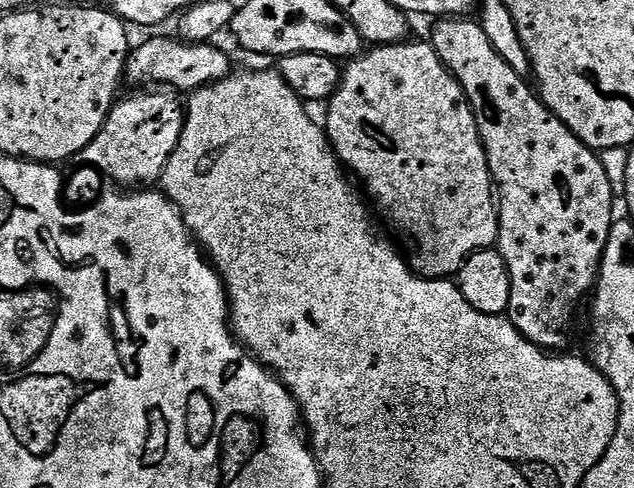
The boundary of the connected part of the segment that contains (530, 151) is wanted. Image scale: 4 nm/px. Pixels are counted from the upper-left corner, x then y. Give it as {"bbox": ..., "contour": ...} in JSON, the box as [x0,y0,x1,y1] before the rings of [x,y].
{"bbox":[429,18,615,354],"contour":[[[443,18],[438,21],[439,24],[435,28],[435,33],[429,37],[429,43],[434,48],[435,53],[439,55],[439,61],[455,76],[455,81],[463,87],[463,92],[467,95],[467,101],[471,103],[471,109],[475,115],[475,121],[479,127],[479,137],[485,146],[485,154],[489,162],[489,170],[494,187],[497,189],[497,207],[499,209],[499,238],[497,241],[497,251],[505,258],[505,266],[509,270],[509,278],[511,279],[511,293],[509,294],[509,306],[507,312],[511,324],[516,330],[522,334],[531,344],[546,350],[548,353],[555,354],[563,348],[571,340],[571,323],[575,320],[575,311],[584,304],[592,295],[593,289],[597,283],[599,274],[599,265],[603,262],[603,251],[607,248],[607,239],[611,233],[613,223],[613,215],[611,211],[615,208],[615,196],[609,178],[605,174],[605,166],[602,159],[587,145],[582,144],[576,136],[562,124],[543,103],[542,99],[533,91],[524,77],[519,76],[517,71],[509,66],[509,62],[505,62],[501,58],[501,54],[493,48],[489,42],[489,38],[485,36],[485,30],[482,29],[480,21],[475,18]]]}

